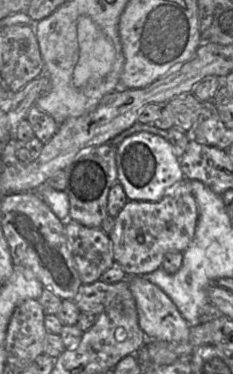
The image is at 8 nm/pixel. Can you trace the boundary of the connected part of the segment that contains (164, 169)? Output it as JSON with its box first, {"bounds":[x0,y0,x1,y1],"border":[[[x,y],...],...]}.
{"bounds":[116,131,185,202],"border":[[[146,131],[126,137],[116,147],[116,165],[118,183],[130,201],[157,202],[167,189],[185,178],[170,142]]]}

